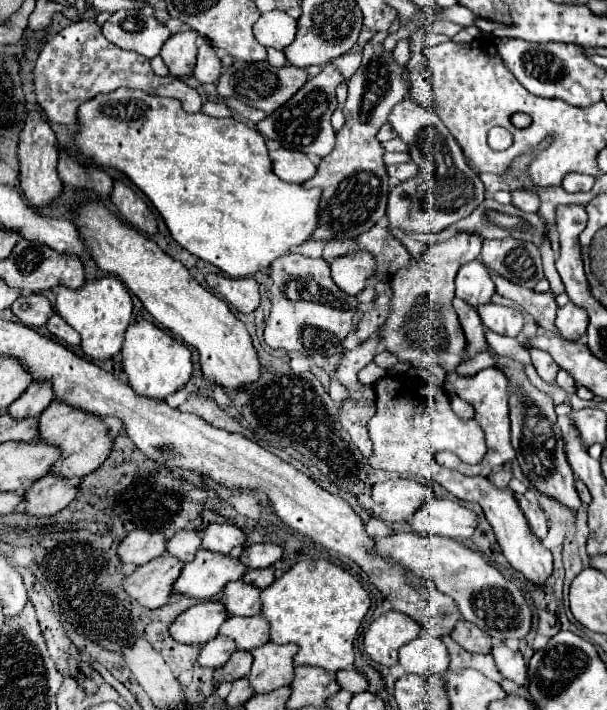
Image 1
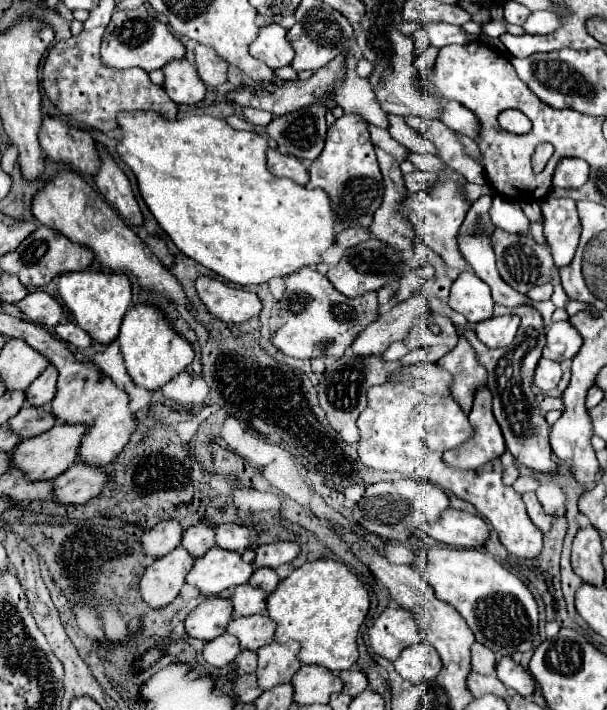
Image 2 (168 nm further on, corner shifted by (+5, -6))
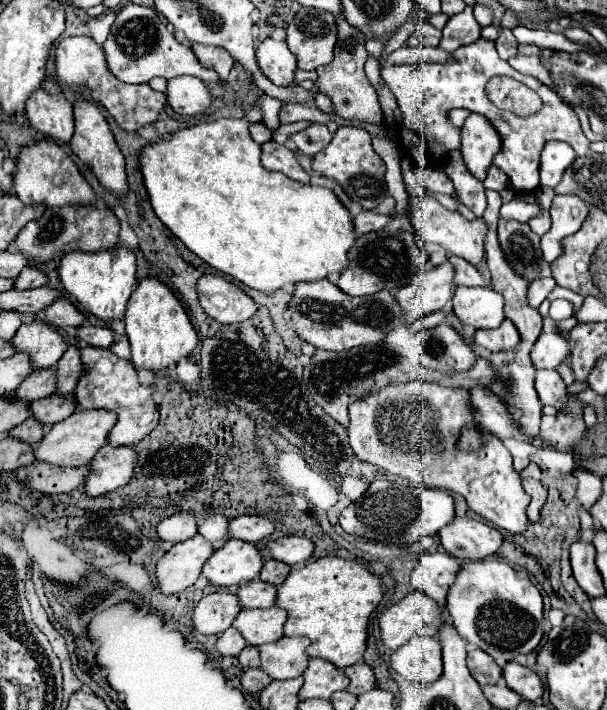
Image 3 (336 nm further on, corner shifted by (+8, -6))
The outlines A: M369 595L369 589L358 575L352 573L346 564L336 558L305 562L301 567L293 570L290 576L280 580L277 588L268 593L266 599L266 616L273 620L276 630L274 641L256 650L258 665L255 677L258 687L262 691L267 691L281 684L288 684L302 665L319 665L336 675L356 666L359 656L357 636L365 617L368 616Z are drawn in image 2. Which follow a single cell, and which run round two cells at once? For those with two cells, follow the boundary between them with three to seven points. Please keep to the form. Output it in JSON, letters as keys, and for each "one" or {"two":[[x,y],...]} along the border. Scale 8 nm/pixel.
{"A":{"two":[[274,641],[284,643],[294,640],[299,645],[296,657],[302,664]]}}

